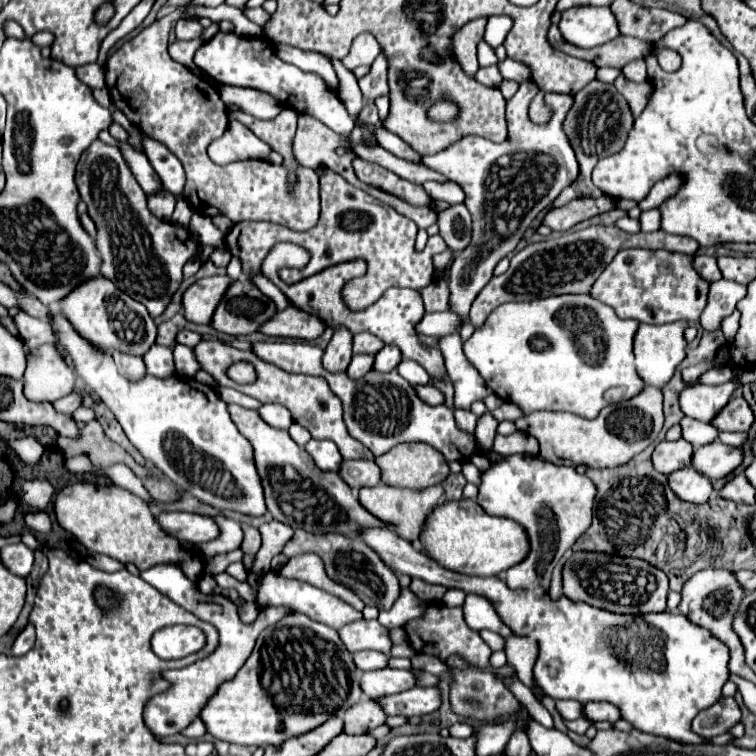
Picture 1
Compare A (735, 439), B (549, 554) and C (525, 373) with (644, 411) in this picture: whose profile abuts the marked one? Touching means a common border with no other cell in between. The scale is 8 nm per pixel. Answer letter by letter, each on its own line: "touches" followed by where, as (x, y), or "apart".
A: apart
B: touches (554, 463)
C: touches (569, 411)

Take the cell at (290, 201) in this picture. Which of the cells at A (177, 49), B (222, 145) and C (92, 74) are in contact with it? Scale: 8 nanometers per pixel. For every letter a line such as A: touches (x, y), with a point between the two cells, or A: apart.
A: touches (182, 64)
B: touches (231, 162)
C: touches (104, 77)

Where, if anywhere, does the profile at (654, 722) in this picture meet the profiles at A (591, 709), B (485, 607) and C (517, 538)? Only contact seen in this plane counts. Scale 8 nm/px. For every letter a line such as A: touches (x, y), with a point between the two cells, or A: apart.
A: touches (608, 702)
B: touches (495, 609)
C: touches (451, 568)

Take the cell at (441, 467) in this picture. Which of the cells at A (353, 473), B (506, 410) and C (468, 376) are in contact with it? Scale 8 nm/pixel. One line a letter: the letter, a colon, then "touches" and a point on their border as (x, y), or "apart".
A: touches (380, 470)
B: apart
C: apart

